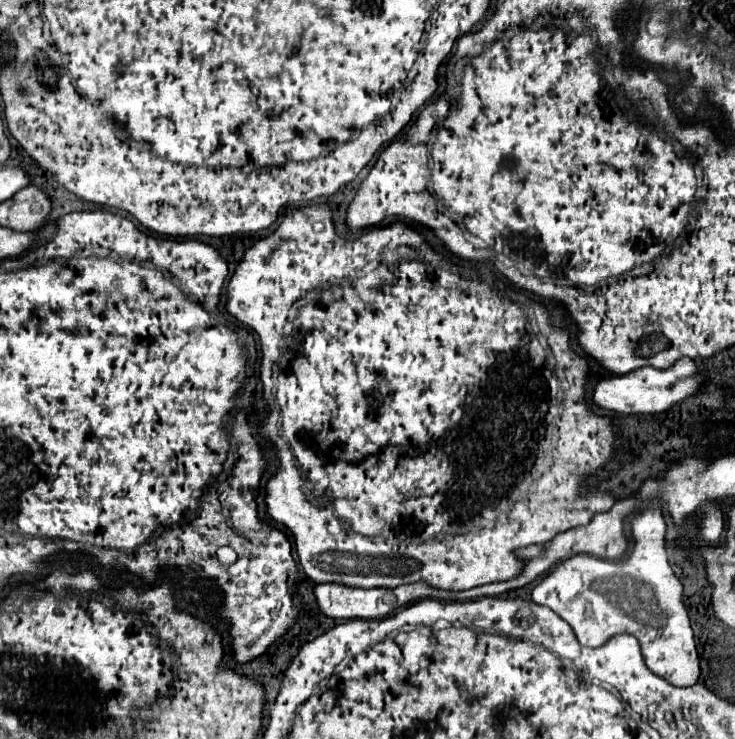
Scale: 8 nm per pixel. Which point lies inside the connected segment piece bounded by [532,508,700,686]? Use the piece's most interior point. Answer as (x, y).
(639, 595)

